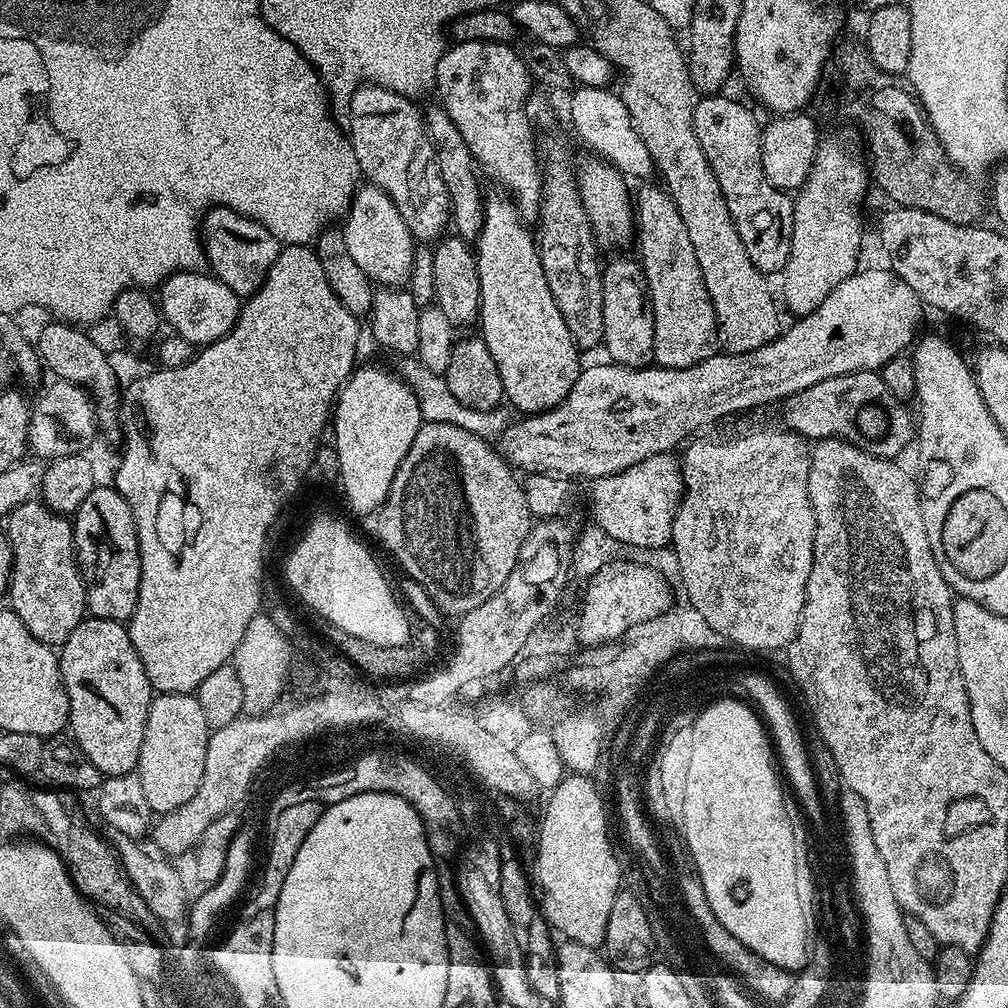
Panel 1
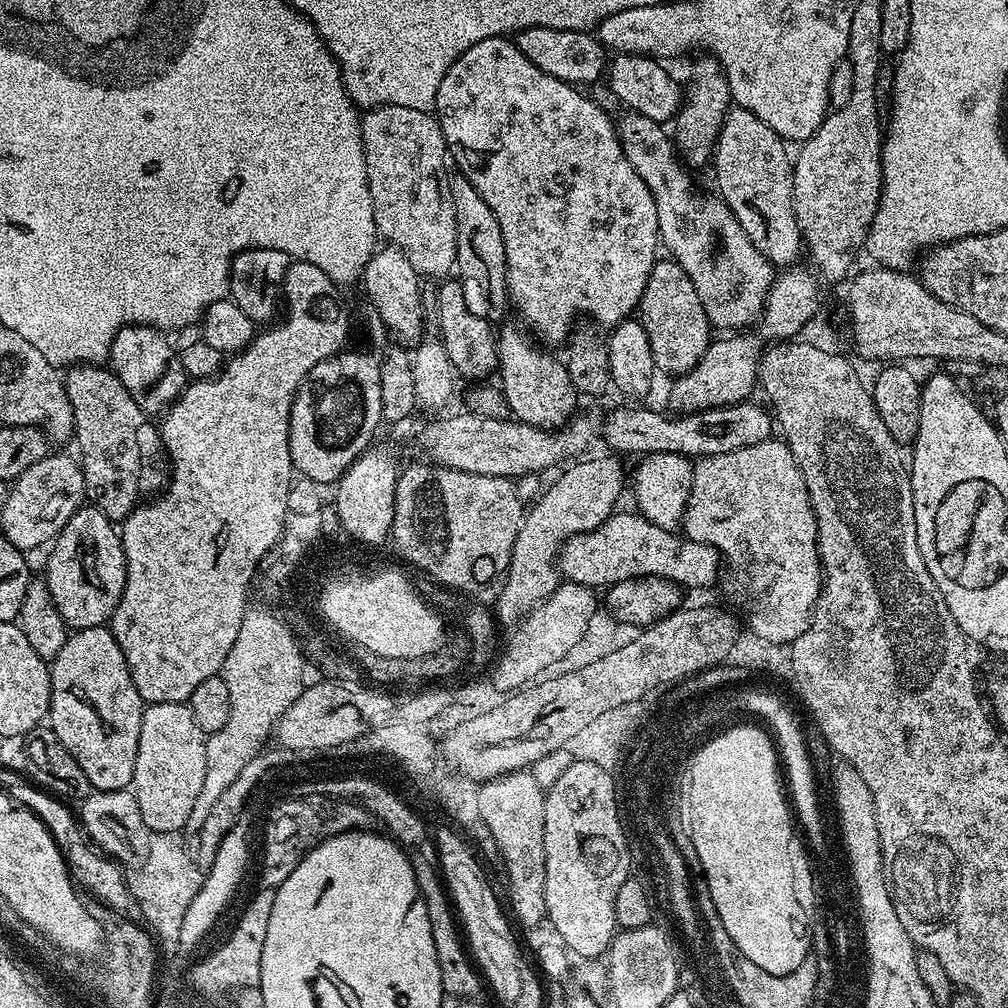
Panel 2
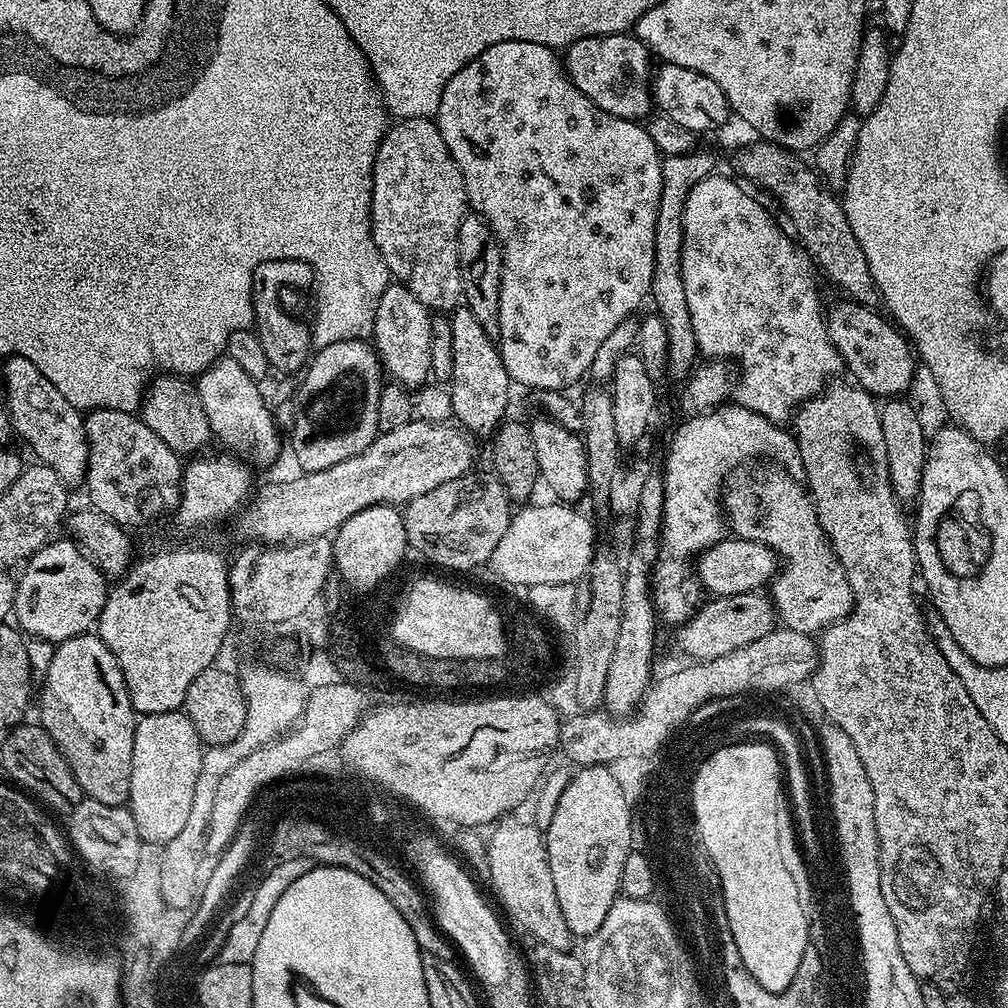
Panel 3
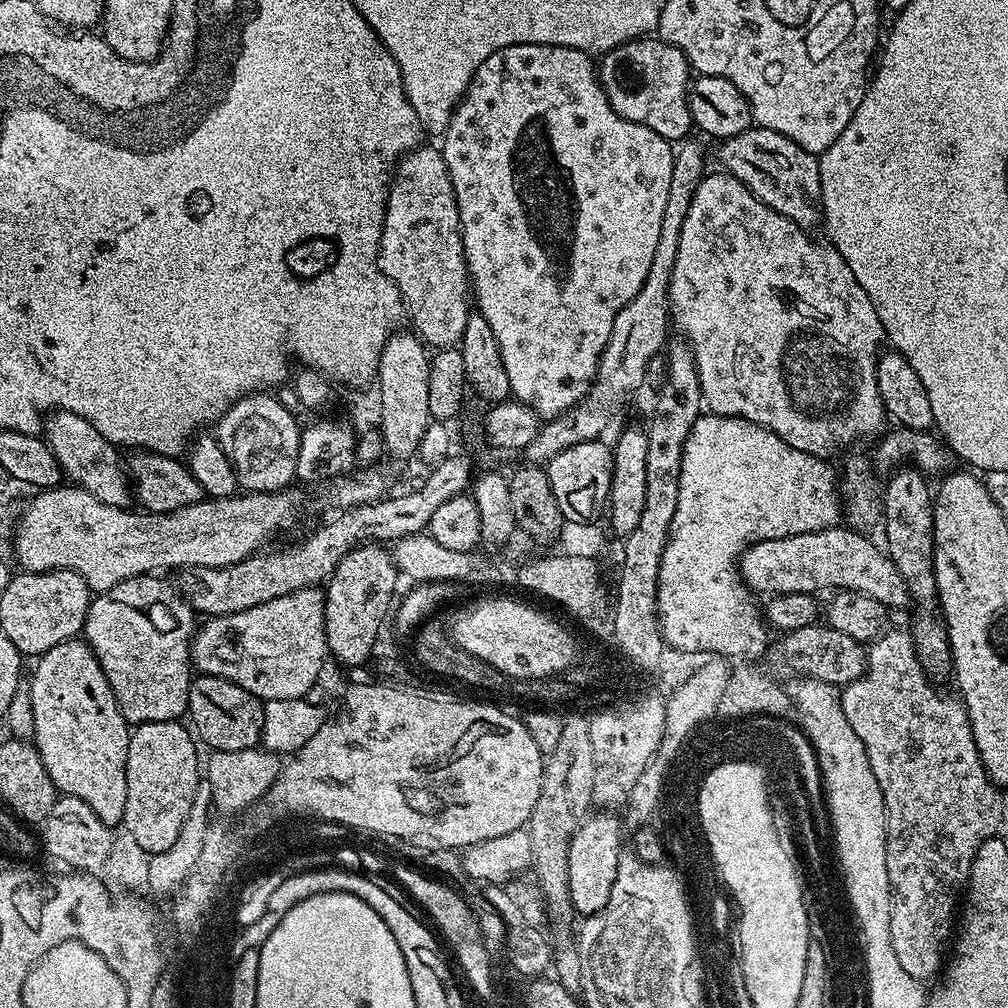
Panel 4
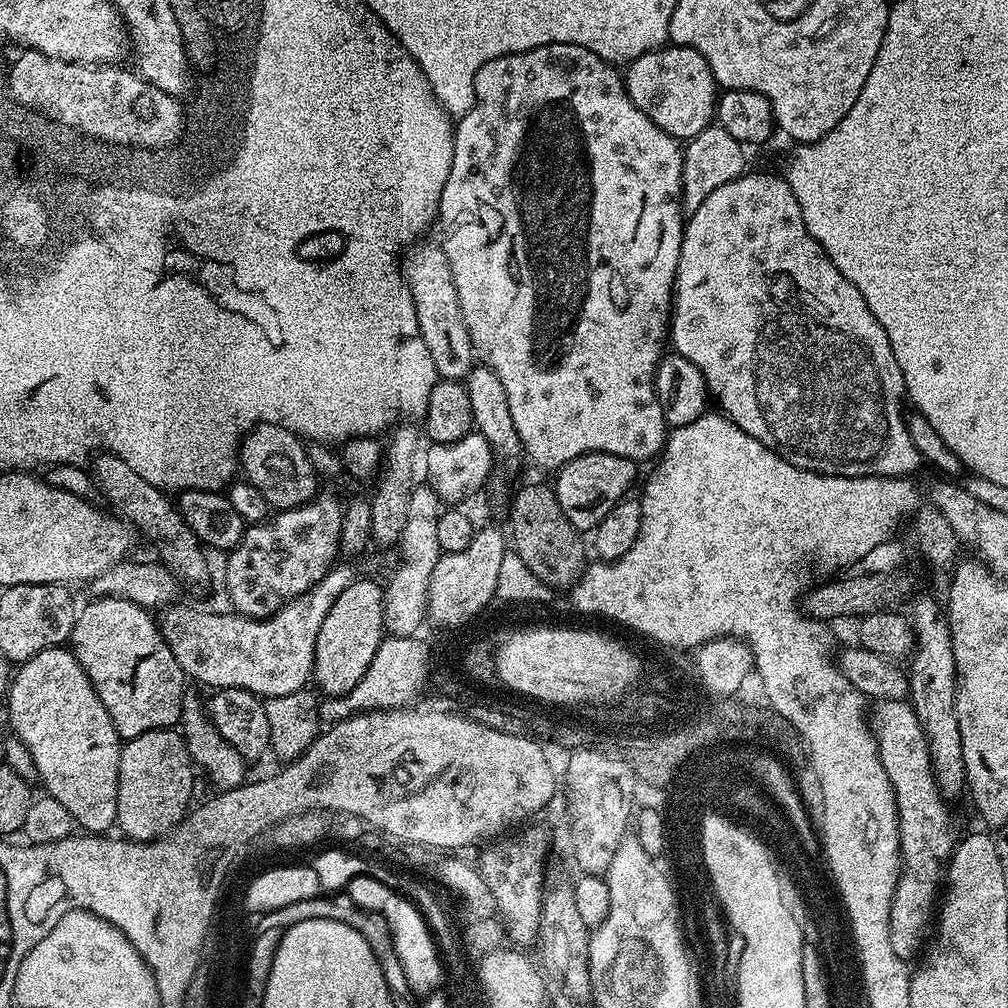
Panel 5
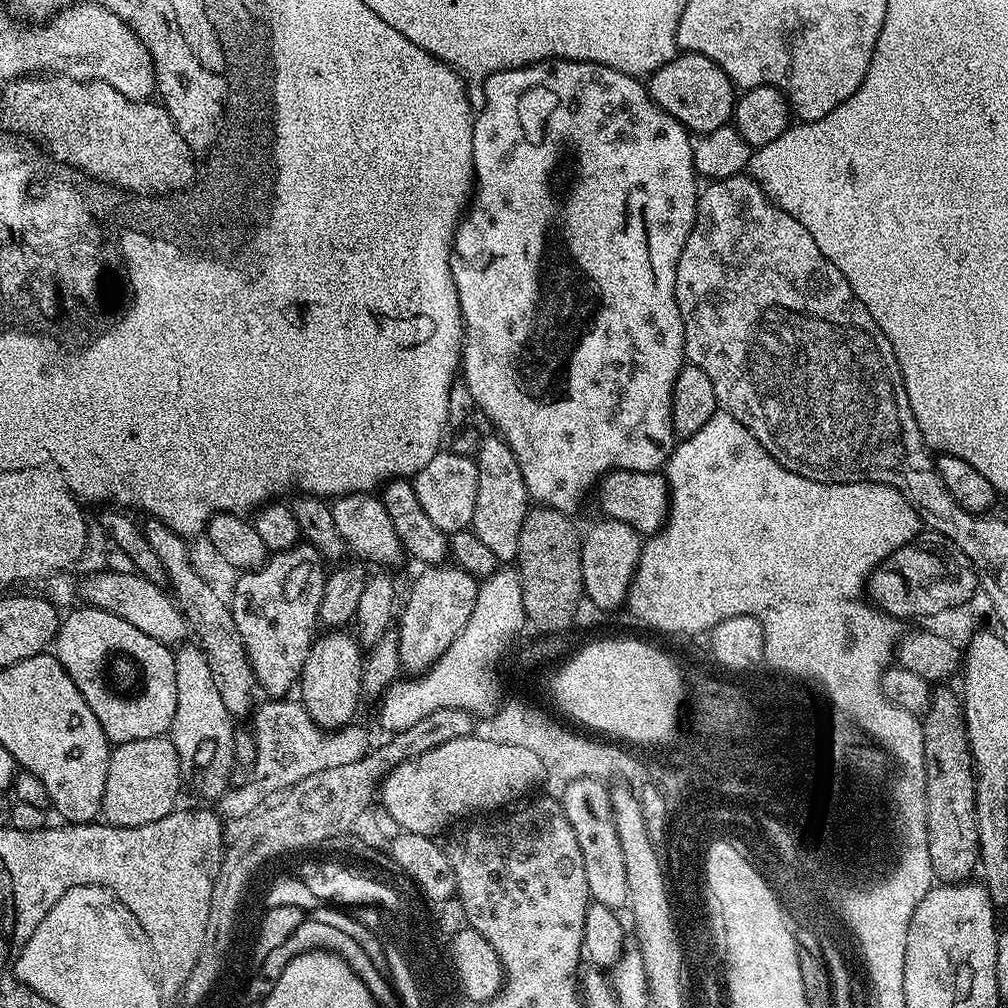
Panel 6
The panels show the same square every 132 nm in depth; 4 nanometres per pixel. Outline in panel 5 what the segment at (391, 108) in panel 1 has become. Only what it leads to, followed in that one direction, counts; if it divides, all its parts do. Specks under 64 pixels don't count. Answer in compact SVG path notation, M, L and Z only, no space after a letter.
M417 243L402 260L404 279L414 298L414 310L420 327L422 342L434 358L436 375L441 380L467 381L474 367L474 353L470 342L470 330L466 330L466 318L462 318L462 306L458 290L454 286L454 274L443 247Z

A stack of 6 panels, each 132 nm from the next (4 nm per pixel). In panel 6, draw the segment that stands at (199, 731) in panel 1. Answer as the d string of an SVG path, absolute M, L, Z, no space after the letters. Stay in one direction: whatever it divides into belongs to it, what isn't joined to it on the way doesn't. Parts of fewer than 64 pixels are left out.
M167 735L117 744L109 751L102 816L114 827L144 826L158 822L177 807L182 762Z

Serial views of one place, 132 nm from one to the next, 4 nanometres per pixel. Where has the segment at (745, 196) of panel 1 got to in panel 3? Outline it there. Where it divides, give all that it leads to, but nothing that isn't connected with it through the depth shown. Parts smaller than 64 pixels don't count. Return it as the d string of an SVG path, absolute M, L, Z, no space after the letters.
M841 299L832 309L827 309L826 323L830 342L843 358L846 372L852 375L849 377L873 398L903 397L918 369L918 360L908 337L877 309L868 308L854 299Z

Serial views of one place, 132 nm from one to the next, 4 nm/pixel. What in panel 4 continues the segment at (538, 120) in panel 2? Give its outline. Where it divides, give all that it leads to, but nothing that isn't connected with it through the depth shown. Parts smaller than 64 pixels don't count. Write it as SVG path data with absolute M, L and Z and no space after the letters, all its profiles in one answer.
M515 44L490 54L490 58L478 66L468 89L460 97L448 129L442 133L442 140L444 160L448 163L450 182L458 204L460 237L475 307L482 318L490 322L494 338L498 338L502 366L506 366L512 396L545 421L553 420L574 408L588 393L588 387L596 377L600 355L614 326L614 318L618 318L618 310L622 310L622 306L626 306L626 302L642 290L642 282L646 282L650 261L654 259L654 250L658 247L658 234L662 230L666 194L670 194L670 174L674 170L673 145L666 138L654 134L654 130L630 122L612 109L589 53L557 44Z

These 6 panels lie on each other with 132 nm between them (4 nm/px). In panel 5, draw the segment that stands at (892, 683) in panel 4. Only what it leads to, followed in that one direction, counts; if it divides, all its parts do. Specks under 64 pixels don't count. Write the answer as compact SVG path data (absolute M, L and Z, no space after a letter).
M907 699L882 700L875 708L876 713L873 716L871 713L870 724L874 729L876 745L880 751L880 761L896 795L900 823L902 867L888 919L890 944L894 946L898 958L908 962L911 961L911 956L921 955L933 931L934 917L938 912L938 897L941 895L942 881L946 876L946 865L956 849L958 835L956 836L955 830L952 829L949 801L940 791L940 784L936 781L928 739L916 717L915 708Z

